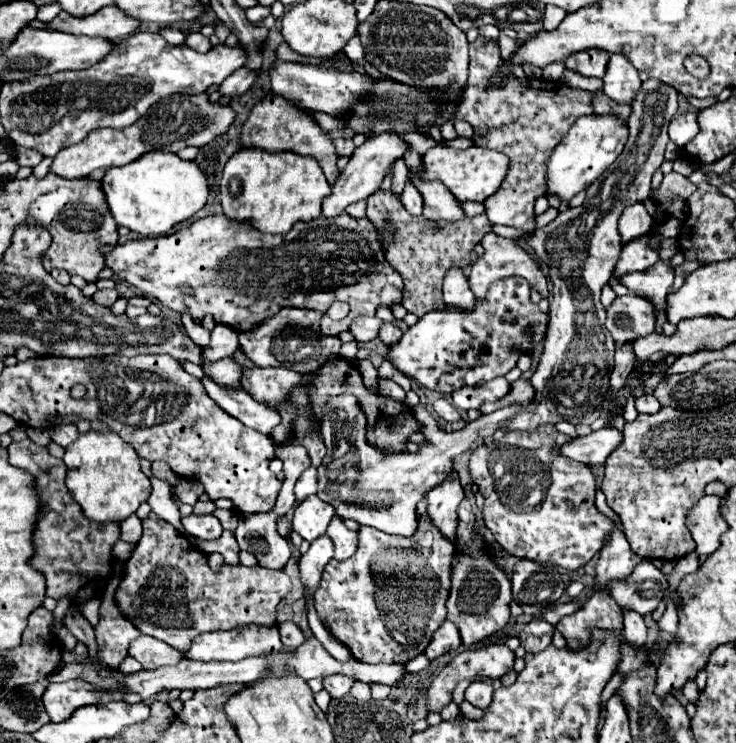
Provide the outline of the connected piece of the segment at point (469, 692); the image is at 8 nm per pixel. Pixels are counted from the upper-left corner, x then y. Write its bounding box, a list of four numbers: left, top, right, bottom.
[465,682,493,710]

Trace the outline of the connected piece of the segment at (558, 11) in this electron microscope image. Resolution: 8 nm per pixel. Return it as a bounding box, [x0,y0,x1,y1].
[543,5,565,30]

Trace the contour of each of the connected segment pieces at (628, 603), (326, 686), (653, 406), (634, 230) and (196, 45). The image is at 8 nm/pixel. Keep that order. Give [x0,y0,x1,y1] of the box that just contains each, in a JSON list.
[[611,562,667,614],[323,676,355,700],[635,396,659,414],[619,202,651,242],[185,32,211,52]]

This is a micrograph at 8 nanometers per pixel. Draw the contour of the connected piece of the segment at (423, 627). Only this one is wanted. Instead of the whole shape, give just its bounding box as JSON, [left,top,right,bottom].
[315,498,455,664]

